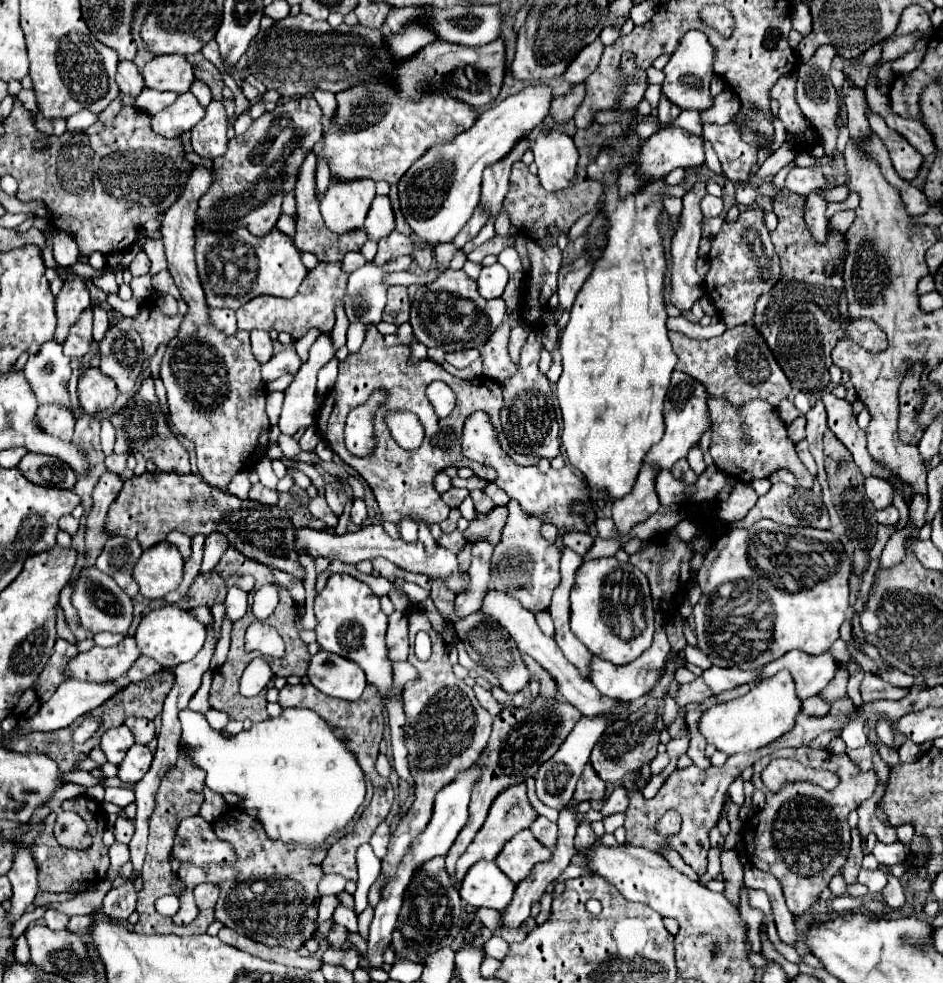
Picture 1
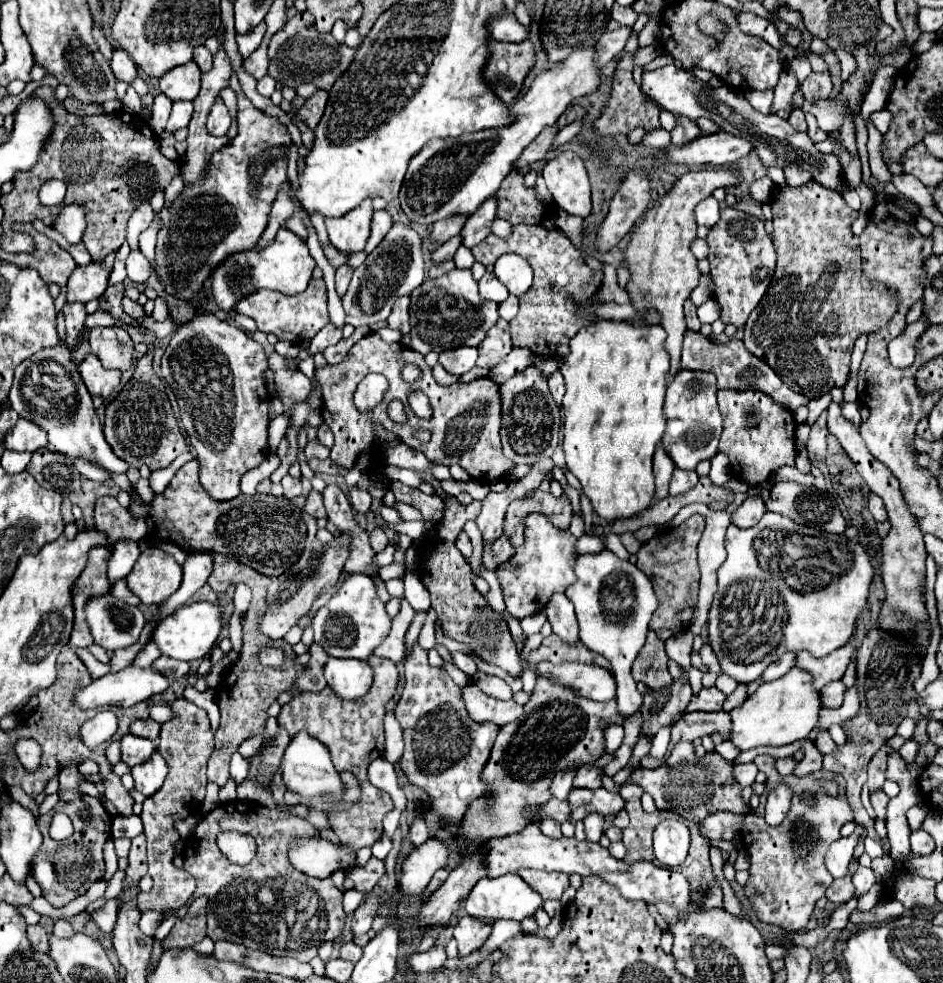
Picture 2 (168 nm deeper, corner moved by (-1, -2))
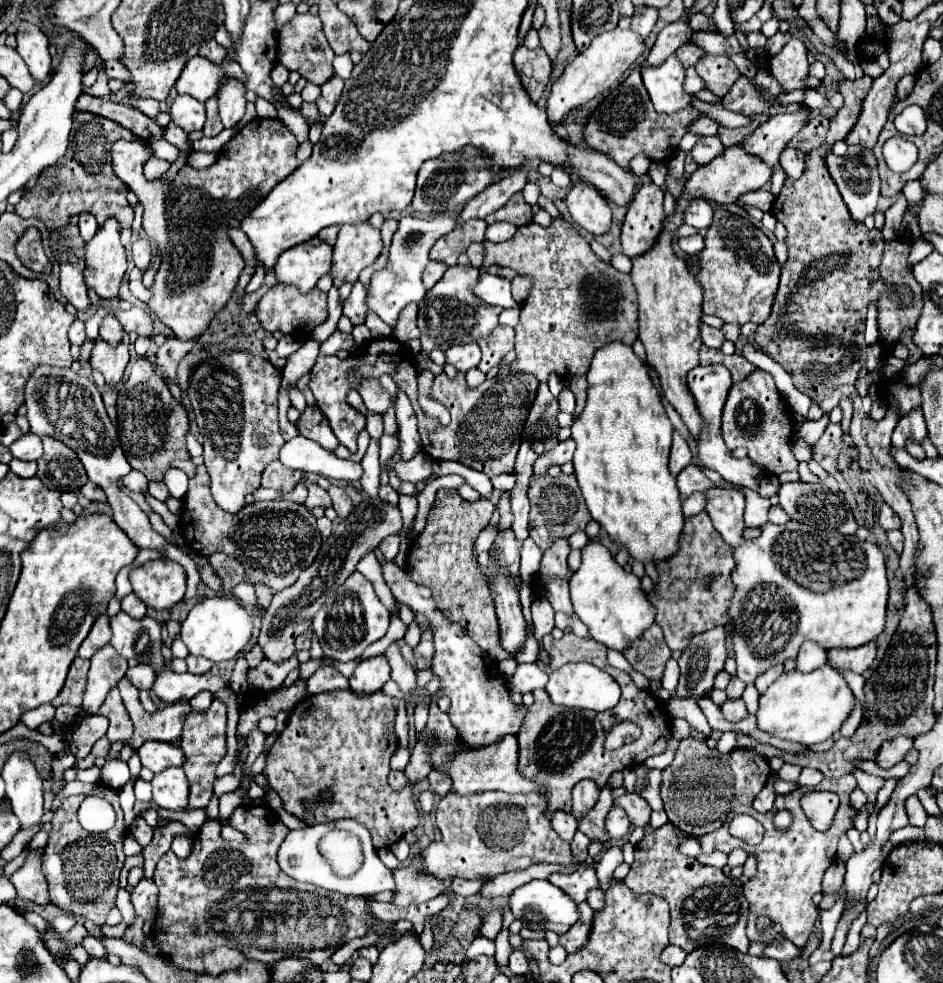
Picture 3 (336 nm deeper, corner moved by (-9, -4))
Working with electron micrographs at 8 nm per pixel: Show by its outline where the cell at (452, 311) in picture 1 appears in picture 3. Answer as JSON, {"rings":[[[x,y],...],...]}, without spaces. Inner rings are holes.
{"rings":[[[453,265],[447,269],[447,273],[425,293],[423,301],[419,301],[419,331],[421,331],[421,351],[419,355],[429,357],[433,349],[449,349],[451,345],[463,345],[463,343],[477,343],[481,337],[487,337],[493,333],[493,329],[499,325],[501,307],[487,305],[479,301],[479,297],[471,291],[471,285],[479,281],[479,269],[473,265]]]}

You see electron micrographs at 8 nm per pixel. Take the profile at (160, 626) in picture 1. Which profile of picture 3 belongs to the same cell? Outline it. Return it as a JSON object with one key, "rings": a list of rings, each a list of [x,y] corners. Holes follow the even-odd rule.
{"rings":[[[219,595],[219,597],[211,597],[197,603],[189,611],[187,619],[181,623],[179,635],[189,649],[189,655],[205,657],[213,663],[221,663],[221,661],[237,657],[237,653],[247,645],[251,637],[251,629],[253,629],[251,615],[237,603],[237,599]]]}

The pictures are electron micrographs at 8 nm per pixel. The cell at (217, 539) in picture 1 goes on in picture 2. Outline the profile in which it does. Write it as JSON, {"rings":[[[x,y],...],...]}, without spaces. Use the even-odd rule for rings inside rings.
{"rings":[[[191,553],[185,559],[185,563],[183,563],[183,583],[181,583],[179,591],[161,605],[161,613],[155,619],[153,629],[157,627],[157,623],[161,619],[165,619],[165,615],[173,613],[177,607],[185,605],[189,601],[189,597],[207,583],[211,571],[213,571],[213,557],[211,557],[211,553]]]}

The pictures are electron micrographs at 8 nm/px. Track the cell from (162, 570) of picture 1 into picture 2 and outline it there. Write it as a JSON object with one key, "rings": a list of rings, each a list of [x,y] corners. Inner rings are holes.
{"rings":[[[149,547],[139,555],[135,567],[127,575],[127,587],[141,603],[159,605],[179,589],[181,577],[183,569],[171,555],[159,547]]]}

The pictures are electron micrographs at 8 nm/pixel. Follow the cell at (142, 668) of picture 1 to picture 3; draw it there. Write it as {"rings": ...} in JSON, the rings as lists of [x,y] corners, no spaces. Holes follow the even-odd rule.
{"rings":[[[189,655],[185,661],[187,661],[187,671],[194,675],[203,675],[213,667],[213,662],[204,657]]]}

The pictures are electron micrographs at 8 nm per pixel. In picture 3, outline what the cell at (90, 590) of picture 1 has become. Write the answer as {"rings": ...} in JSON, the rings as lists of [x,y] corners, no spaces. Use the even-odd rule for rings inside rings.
{"rings":[[[119,611],[111,619],[111,641],[109,643],[125,659],[151,663],[155,671],[159,671],[159,665],[163,665],[161,625],[151,617],[133,619],[125,611]]]}

